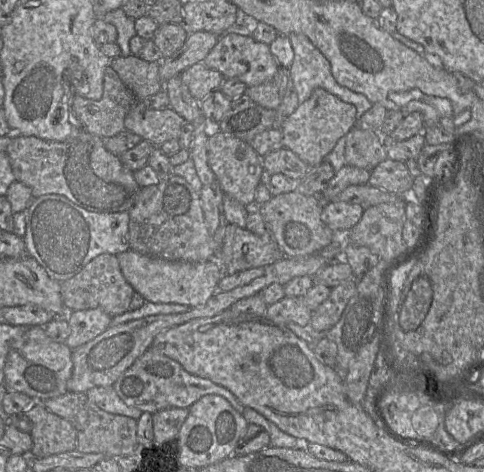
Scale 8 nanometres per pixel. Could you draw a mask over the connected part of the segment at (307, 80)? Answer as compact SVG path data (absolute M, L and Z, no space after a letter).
M303 34L288 35L294 51L294 59L288 68L299 104L306 101L316 88L322 88L356 108L358 119L368 111L372 103L366 96L339 85L331 73L326 57Z

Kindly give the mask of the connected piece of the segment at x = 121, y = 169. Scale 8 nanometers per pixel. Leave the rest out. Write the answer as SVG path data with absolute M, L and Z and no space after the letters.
M77 130L63 142L15 134L7 155L15 179L31 189L33 198L58 194L91 212L118 213L128 212L141 190L134 172L104 147L102 138L86 130Z

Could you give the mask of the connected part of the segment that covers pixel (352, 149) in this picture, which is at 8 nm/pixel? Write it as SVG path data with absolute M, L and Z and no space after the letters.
M356 123L345 137L345 161L350 166L371 171L388 158L378 132L359 128Z

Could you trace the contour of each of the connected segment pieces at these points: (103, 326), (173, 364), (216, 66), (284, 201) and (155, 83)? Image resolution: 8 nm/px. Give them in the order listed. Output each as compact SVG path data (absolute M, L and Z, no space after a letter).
M100 308L68 312L70 334L66 345L74 350L93 340L109 328L112 318Z
M151 347L117 379L113 388L127 406L151 414L168 408L189 408L201 397L209 394L223 397L240 414L245 408L226 388L209 379L188 373L177 361Z
M226 32L203 61L207 67L220 72L225 79L238 79L247 87L260 85L270 80L280 68L269 45L256 41L250 34Z
M292 191L272 196L267 202L258 206L258 211L282 254L285 257L303 257L319 253L335 241L335 232L321 220L322 206L323 201L318 196Z
M130 55L113 58L110 65L137 100L155 95L163 89L159 77L159 62L148 62Z

